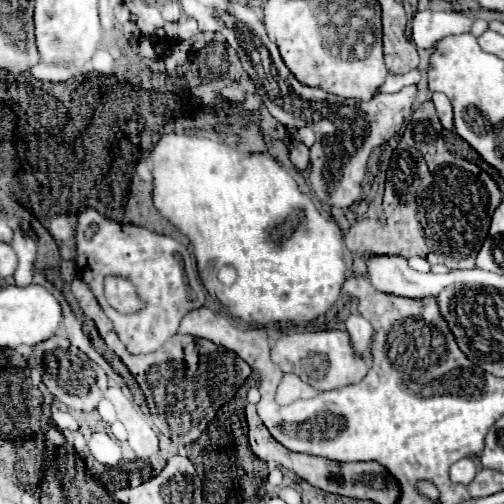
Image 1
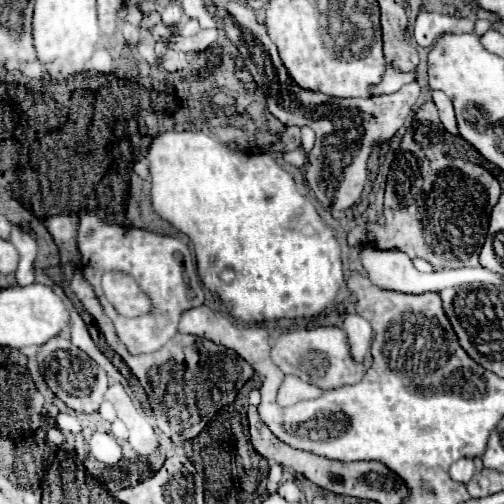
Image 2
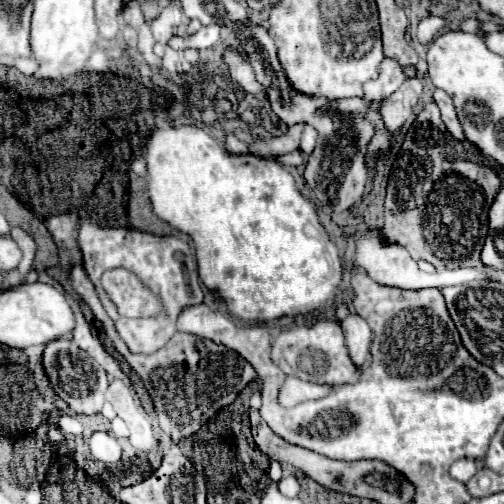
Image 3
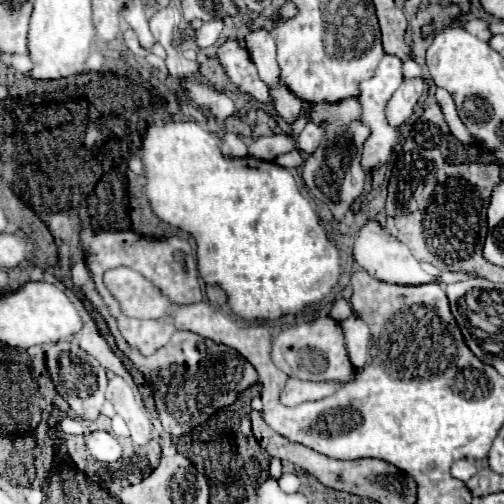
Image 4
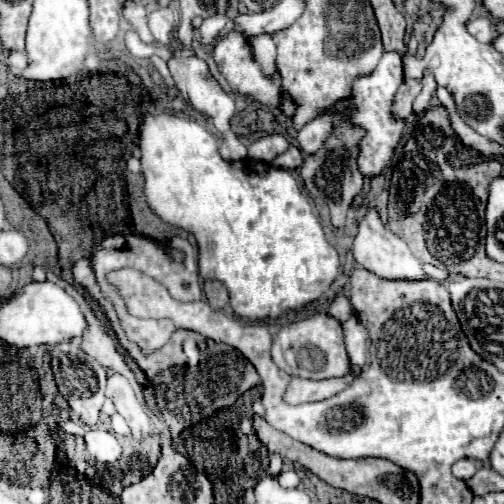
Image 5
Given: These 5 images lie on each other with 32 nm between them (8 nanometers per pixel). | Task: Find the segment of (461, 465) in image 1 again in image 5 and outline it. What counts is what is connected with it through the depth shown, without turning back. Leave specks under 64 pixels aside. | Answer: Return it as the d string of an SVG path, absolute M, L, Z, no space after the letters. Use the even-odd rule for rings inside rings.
M461 459L452 466L452 474L460 480L470 480L476 474L476 464L483 464L483 462L473 459Z

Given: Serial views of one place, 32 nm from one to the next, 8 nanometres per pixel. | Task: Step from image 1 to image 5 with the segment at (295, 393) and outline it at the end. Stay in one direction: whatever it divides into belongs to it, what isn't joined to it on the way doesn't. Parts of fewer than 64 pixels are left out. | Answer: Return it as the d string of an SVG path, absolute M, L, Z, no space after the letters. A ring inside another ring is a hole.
M352 366L352 372L340 380L302 380L302 378L292 378L286 392L284 392L284 402L286 404L302 404L302 402L314 402L314 400L326 400L328 396L334 396L336 392L344 390L356 376L360 368Z

